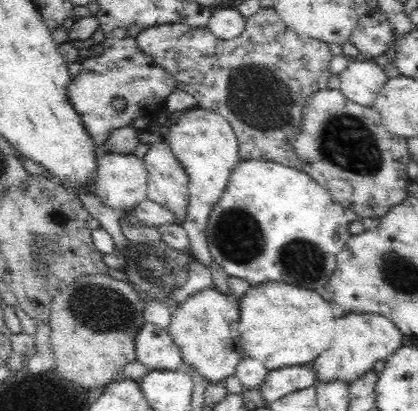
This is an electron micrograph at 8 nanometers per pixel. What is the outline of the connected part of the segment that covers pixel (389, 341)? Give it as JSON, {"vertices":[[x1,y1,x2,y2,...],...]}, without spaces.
{"vertices":[[347,313,335,318,333,340,313,362,316,383,343,381,349,384,373,369,378,360,386,360,401,347,401,331,391,323,391,319,378,314]]}

